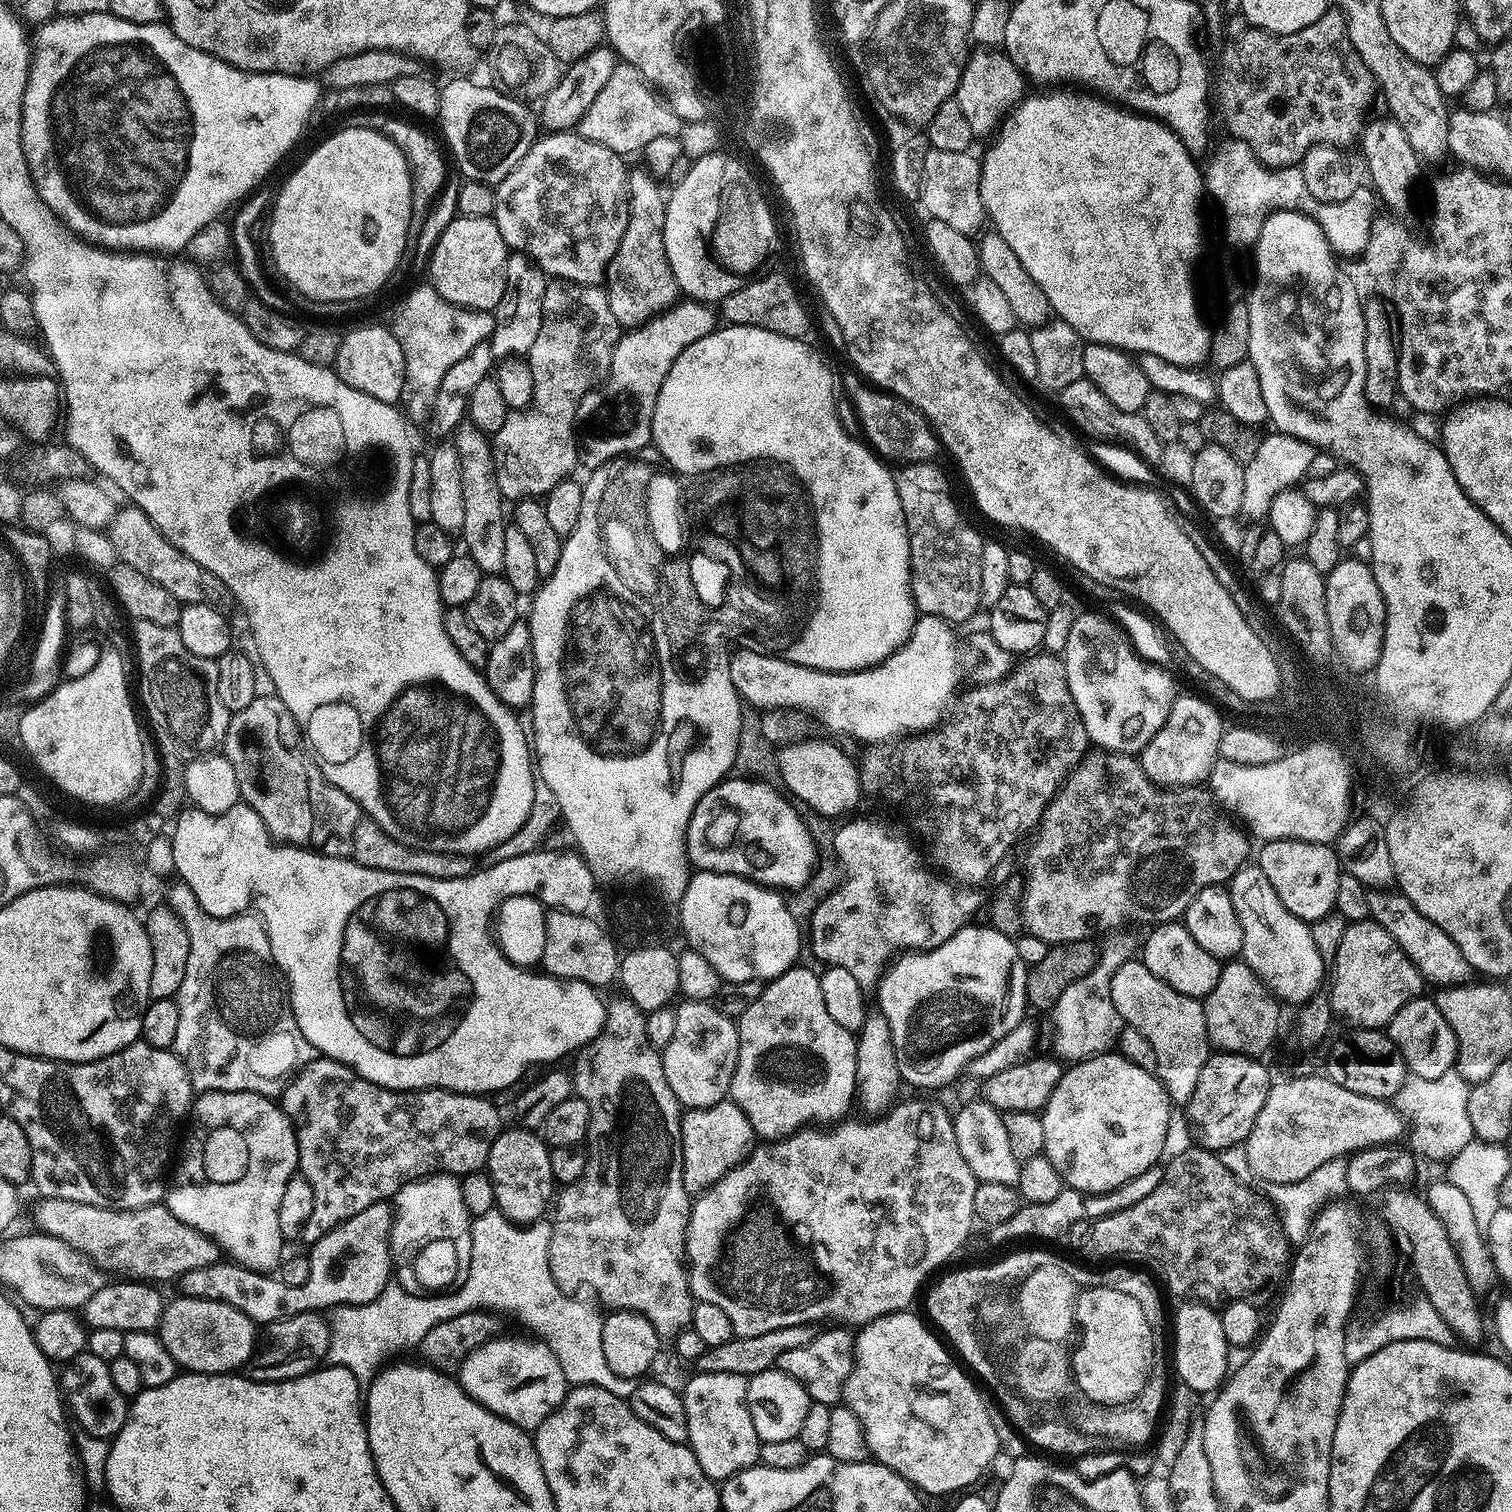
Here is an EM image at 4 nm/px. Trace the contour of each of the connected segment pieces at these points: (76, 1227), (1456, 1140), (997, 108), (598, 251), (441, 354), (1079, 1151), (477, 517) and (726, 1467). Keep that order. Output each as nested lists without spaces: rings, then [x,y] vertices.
[[[55,1194],[49,1195],[49,1200],[44,1200],[36,1208],[36,1216],[45,1233],[49,1236],[57,1236],[62,1242],[74,1246],[82,1253],[91,1257],[94,1264],[103,1268],[129,1268],[137,1272],[137,1277],[148,1282],[160,1282],[156,1280],[179,1281],[190,1270],[202,1270],[204,1266],[210,1266],[221,1259],[222,1249],[220,1245],[210,1239],[206,1234],[194,1230],[194,1226],[186,1226],[163,1203],[151,1204],[138,1210],[110,1210],[102,1206],[90,1206],[70,1202]]]
[[[1455,1070],[1442,1074],[1442,1078],[1409,1075],[1404,1081],[1394,1097],[1394,1107],[1410,1125],[1410,1148],[1417,1157],[1447,1162],[1454,1154],[1458,1154],[1458,1150],[1462,1150],[1462,1146],[1474,1139],[1470,1117],[1466,1114],[1469,1087],[1468,1081],[1462,1079]]]
[[[980,46],[969,51],[968,61],[962,70],[962,78],[958,82],[954,99],[965,112],[973,137],[991,137],[999,129],[1004,117],[1025,99],[1024,84],[1026,85],[1026,77],[1020,71],[1020,65],[1007,51],[996,46]]]
[[[576,130],[548,132],[537,138],[530,146],[530,150],[522,158],[522,162],[518,162],[518,166],[514,166],[514,170],[510,170],[510,174],[506,174],[504,181],[496,188],[494,219],[509,249],[512,252],[525,253],[549,278],[569,280],[575,284],[603,285],[608,274],[610,262],[618,250],[618,242],[622,242],[622,234],[626,234],[626,222],[628,221],[628,173],[630,168],[629,165],[624,165],[624,160],[625,157],[621,153],[610,150],[598,142],[590,142],[586,138],[582,138],[579,131]]]
[[[428,282],[414,289],[401,302],[396,321],[391,321],[390,327],[404,355],[404,385],[399,403],[409,421],[423,421],[429,415],[442,378],[456,362],[487,341],[495,325],[496,318],[492,312],[474,312],[454,306],[446,302],[446,298],[442,298],[442,294],[438,294],[438,290],[434,290]]]
[[[1109,1050],[1102,1056],[1092,1056],[1089,1060],[1081,1060],[1061,1071],[1058,1086],[1054,1086],[1054,1094],[1050,1094],[1046,1106],[1042,1109],[1042,1130],[1046,1134],[1046,1146],[1043,1155],[1050,1162],[1050,1166],[1054,1166],[1054,1170],[1058,1170],[1058,1174],[1064,1179],[1067,1187],[1085,1194],[1109,1192],[1118,1186],[1122,1186],[1122,1182],[1130,1182],[1130,1178],[1142,1174],[1142,1170],[1150,1170],[1161,1163],[1164,1143],[1166,1142],[1166,1130],[1169,1122],[1174,1119],[1174,1112],[1172,1111],[1174,1111],[1173,1102],[1166,1094],[1164,1087],[1160,1085],[1160,1079],[1156,1077],[1155,1072],[1142,1070],[1142,1066],[1134,1066],[1134,1062],[1130,1062],[1120,1055],[1119,1051]]]
[[[464,422],[454,433],[454,443],[460,458],[460,473],[462,474],[462,503],[466,505],[466,519],[462,522],[460,532],[464,536],[462,540],[463,551],[470,559],[480,567],[481,573],[500,574],[502,573],[503,542],[506,538],[504,533],[506,521],[504,521],[504,505],[500,488],[496,482],[492,466],[492,447],[487,435],[479,432],[470,422]]]
[[[696,1372],[682,1388],[688,1423],[688,1447],[710,1479],[723,1482],[747,1468],[757,1467],[761,1441],[746,1406],[748,1377],[742,1374]]]

